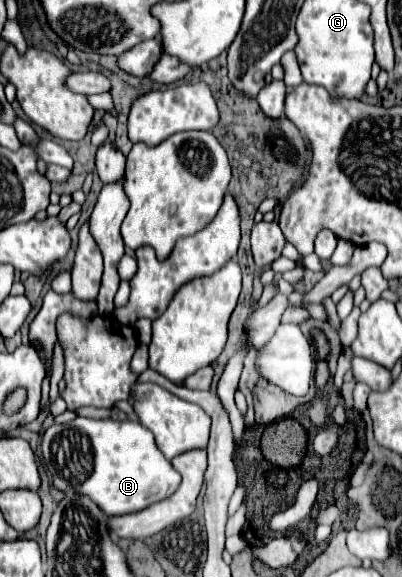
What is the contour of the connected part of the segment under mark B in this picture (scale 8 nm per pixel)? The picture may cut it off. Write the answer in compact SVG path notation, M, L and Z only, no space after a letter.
M79 416L67 424L53 424L43 434L41 452L55 488L73 488L91 496L107 516L139 512L169 498L181 484L179 472L159 452L155 436L133 420L117 422Z

